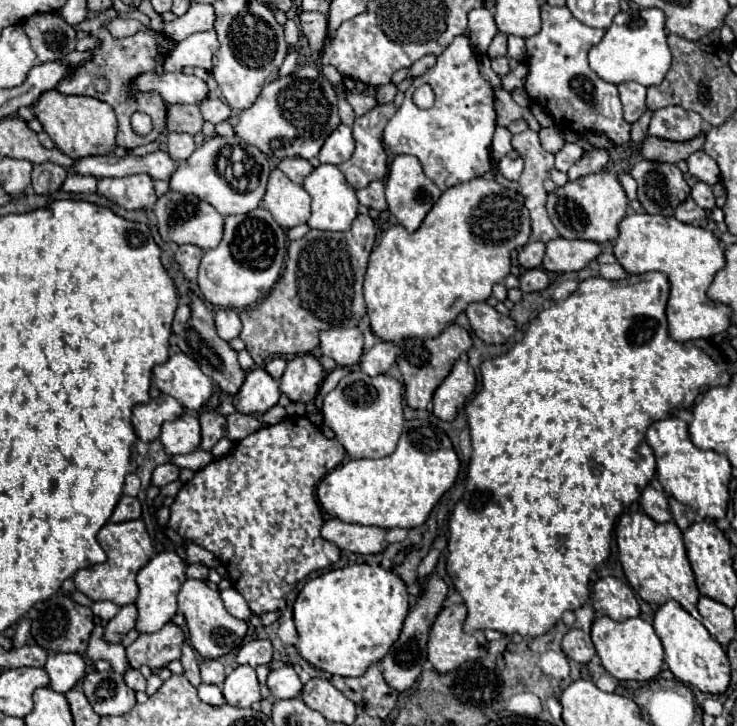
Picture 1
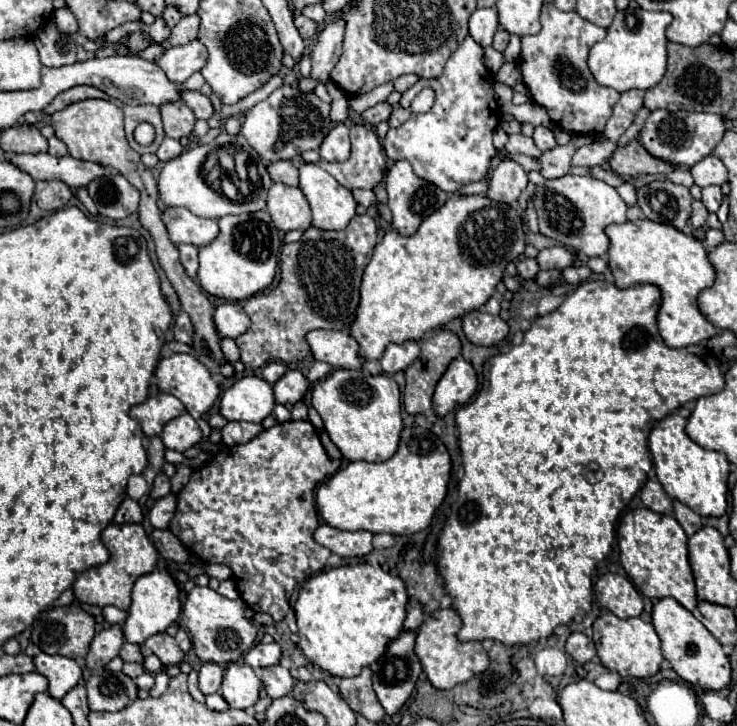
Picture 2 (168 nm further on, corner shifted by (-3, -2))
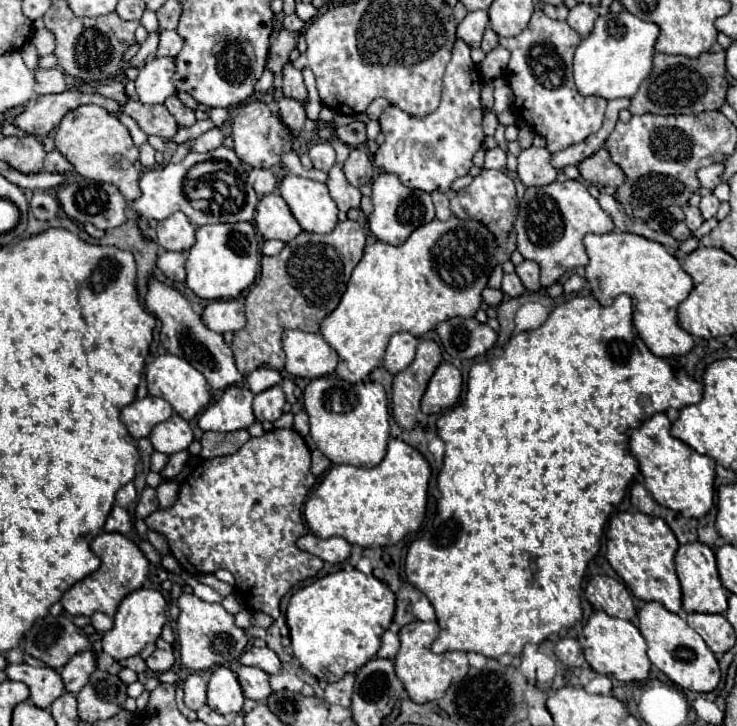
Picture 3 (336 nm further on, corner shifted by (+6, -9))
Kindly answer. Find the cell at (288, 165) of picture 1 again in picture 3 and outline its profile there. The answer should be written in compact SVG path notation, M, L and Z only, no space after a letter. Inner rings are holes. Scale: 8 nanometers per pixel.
M252 169L248 177L254 185L254 191L260 195L278 191L278 179L274 177L274 173L270 169Z

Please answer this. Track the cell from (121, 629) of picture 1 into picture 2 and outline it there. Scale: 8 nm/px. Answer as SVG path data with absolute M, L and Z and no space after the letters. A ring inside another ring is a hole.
M111 626L107 630L101 630L93 638L93 642L89 646L89 654L85 658L85 666L89 670L103 668L105 664L109 664L119 654L123 642L125 640L123 640L123 632L121 632L119 626Z

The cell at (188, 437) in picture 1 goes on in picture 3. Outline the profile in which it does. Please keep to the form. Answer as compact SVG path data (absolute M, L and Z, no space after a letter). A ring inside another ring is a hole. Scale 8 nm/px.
M174 413L168 421L156 425L150 433L150 441L154 449L164 455L172 455L182 449L188 449L192 439L194 435L188 421L184 421L178 413Z

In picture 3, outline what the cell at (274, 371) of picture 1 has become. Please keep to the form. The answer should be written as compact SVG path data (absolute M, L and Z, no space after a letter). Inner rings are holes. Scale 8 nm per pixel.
M258 367L256 371L246 375L246 381L248 381L248 387L252 393L260 393L264 389L270 389L270 387L282 383L282 377L278 371L270 369L270 367Z

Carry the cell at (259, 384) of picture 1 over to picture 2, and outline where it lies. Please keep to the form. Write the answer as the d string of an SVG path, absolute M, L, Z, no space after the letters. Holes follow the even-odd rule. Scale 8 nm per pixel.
M245 376L237 380L229 390L225 390L219 414L225 420L235 422L263 422L273 412L275 398L273 388L259 376Z

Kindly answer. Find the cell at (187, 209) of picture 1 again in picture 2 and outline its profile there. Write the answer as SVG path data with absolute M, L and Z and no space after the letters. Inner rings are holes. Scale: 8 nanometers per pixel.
M167 208L163 212L163 222L173 244L193 244L201 248L213 242L219 234L217 220L195 216L187 208Z

